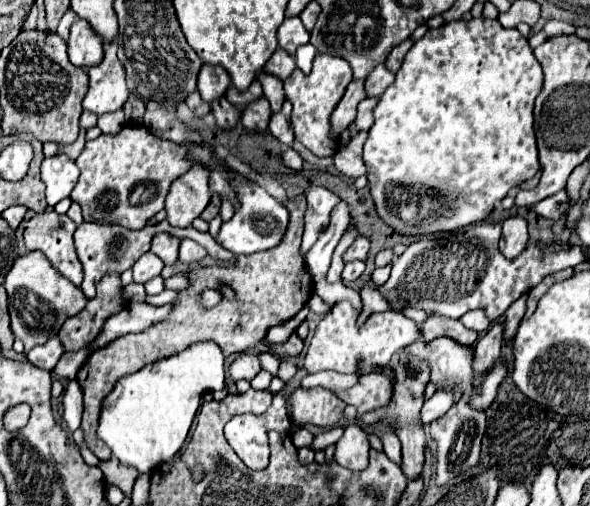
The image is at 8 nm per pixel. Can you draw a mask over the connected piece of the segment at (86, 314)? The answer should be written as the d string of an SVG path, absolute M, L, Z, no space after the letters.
M104 275L97 284L96 296L87 302L80 313L62 325L60 337L66 351L78 351L86 347L100 333L104 319L126 307L128 302L120 297L118 283L118 275Z

